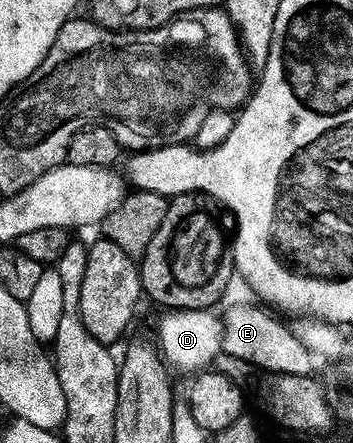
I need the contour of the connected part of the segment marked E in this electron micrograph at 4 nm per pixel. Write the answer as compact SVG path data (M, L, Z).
M231 307L228 309L227 316L224 314L221 319L222 350L233 357L249 361L264 371L280 375L311 375L313 371L311 369L312 352L308 351L307 346L300 341L294 330L290 331L281 320L274 319L270 315L270 313L272 314L270 310L259 307Z

